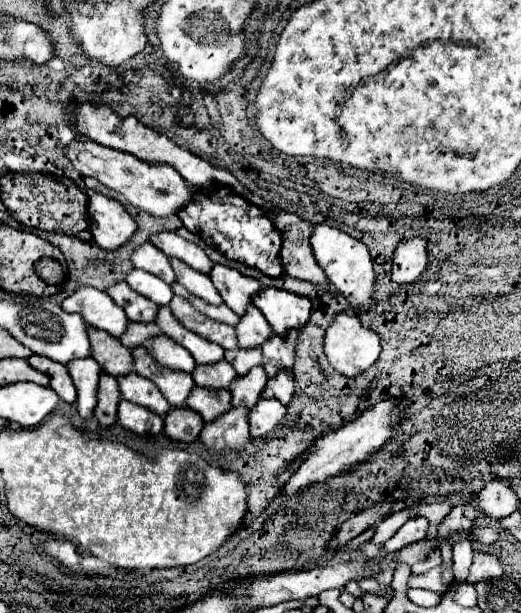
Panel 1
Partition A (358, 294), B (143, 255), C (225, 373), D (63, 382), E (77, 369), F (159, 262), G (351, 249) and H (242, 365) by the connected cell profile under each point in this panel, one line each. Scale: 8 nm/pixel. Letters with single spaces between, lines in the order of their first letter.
A G
B F
C
D
E
H

